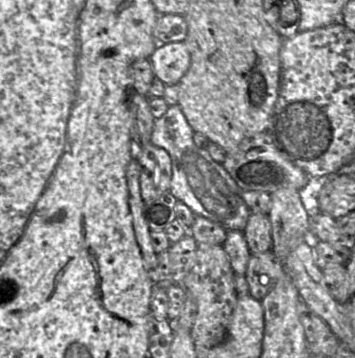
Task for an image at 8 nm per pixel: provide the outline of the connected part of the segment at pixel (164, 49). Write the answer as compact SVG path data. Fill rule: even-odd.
M185 42L158 44L149 58L154 75L164 85L176 85L190 66L190 54Z

